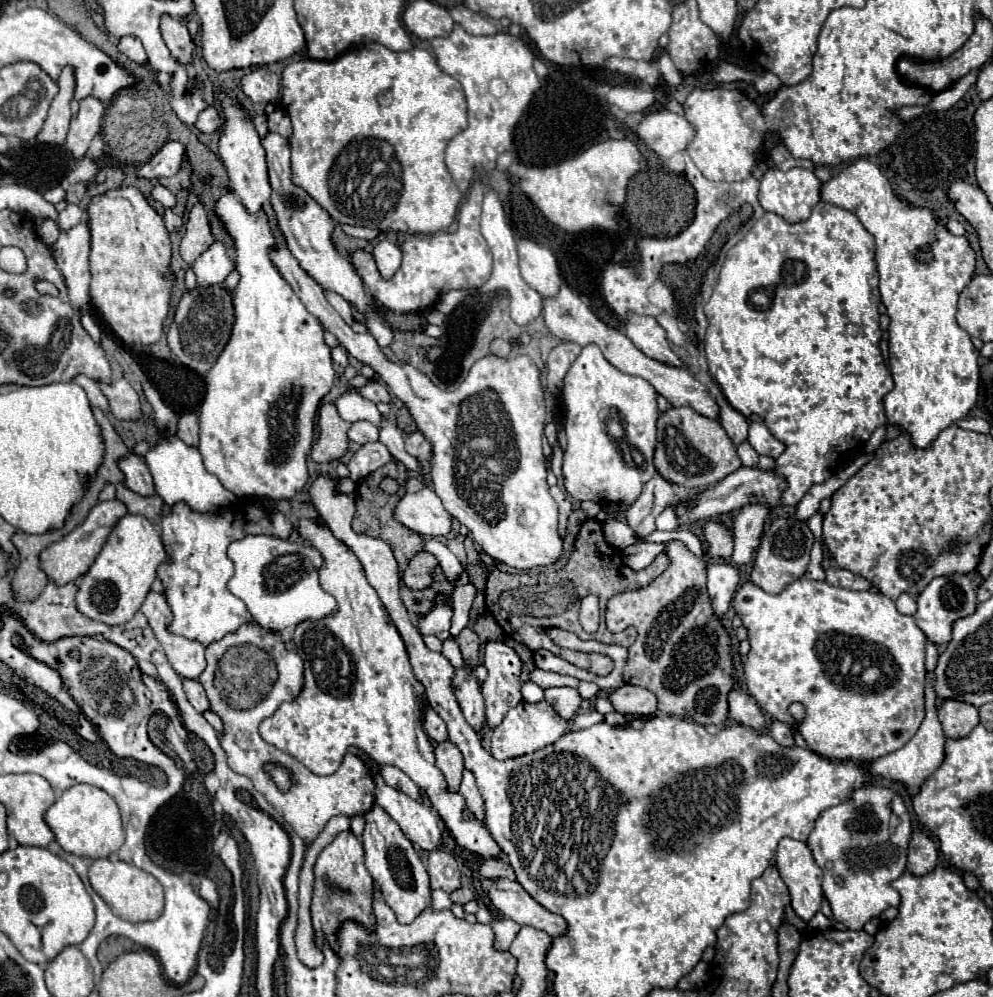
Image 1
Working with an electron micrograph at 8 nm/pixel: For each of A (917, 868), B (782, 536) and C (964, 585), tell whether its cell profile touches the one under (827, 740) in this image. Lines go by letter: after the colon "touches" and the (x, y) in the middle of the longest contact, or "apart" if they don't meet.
A: apart
B: touches (773, 593)
C: touches (919, 627)

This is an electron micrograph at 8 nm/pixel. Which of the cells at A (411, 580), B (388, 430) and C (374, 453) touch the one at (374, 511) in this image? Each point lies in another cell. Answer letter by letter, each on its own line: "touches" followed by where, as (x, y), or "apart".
A: touches (410, 561)
B: touches (401, 461)
C: touches (375, 470)

